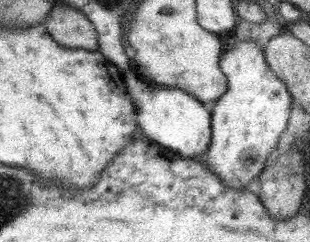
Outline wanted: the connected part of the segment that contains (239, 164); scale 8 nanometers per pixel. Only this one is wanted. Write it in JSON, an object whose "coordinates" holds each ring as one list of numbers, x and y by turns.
{"coordinates":[[244,39,242,42,236,41,234,47,221,54,219,69,224,74,226,89,221,97,218,97,218,101,209,107,211,136,200,163,203,163,222,185,230,189,241,189,259,176,269,156,277,151,278,138,286,129,293,103,285,85,268,68,263,52,260,52,256,42]]}

